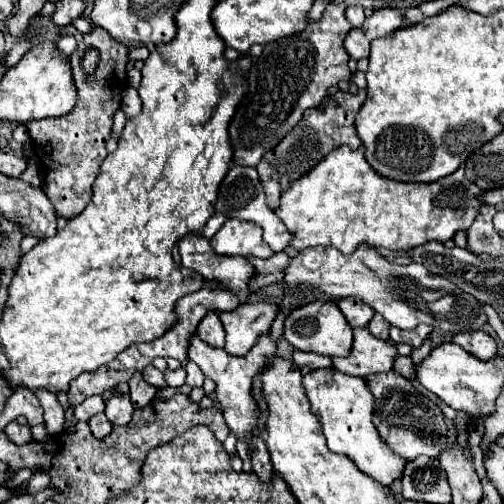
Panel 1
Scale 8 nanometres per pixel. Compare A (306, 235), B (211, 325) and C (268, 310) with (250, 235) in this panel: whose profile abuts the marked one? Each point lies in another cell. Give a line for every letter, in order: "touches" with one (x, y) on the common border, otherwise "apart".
A: apart
B: apart
C: apart

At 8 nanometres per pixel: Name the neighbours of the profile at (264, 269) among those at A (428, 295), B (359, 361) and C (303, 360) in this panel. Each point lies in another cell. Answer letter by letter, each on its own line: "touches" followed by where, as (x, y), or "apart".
A: touches (284, 269)
B: apart
C: apart

